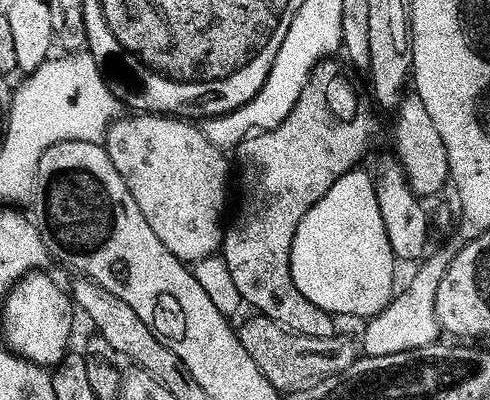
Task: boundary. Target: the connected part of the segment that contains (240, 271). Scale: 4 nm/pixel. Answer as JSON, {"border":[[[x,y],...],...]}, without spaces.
{"border":[[[328,57],[317,63],[294,109],[282,122],[269,131],[258,131],[243,139],[235,148],[234,155],[240,162],[240,179],[244,182],[244,196],[240,199],[240,212],[232,224],[227,224],[222,235],[222,258],[230,274],[234,277],[235,288],[243,302],[253,308],[253,312],[264,315],[279,323],[286,331],[306,337],[330,337],[337,334],[337,320],[329,312],[314,305],[294,285],[290,273],[290,249],[298,221],[318,202],[347,171],[353,170],[356,163],[368,151],[372,143],[372,134],[376,131],[376,119],[368,112],[368,103],[360,99],[350,76],[344,72],[343,62],[335,63],[335,58]]]}

